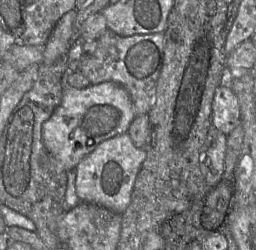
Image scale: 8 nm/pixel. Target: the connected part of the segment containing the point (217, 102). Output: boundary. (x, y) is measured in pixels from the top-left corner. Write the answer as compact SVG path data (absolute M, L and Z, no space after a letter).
M227 83L221 84L212 101L212 122L217 131L226 136L240 124L238 98Z

